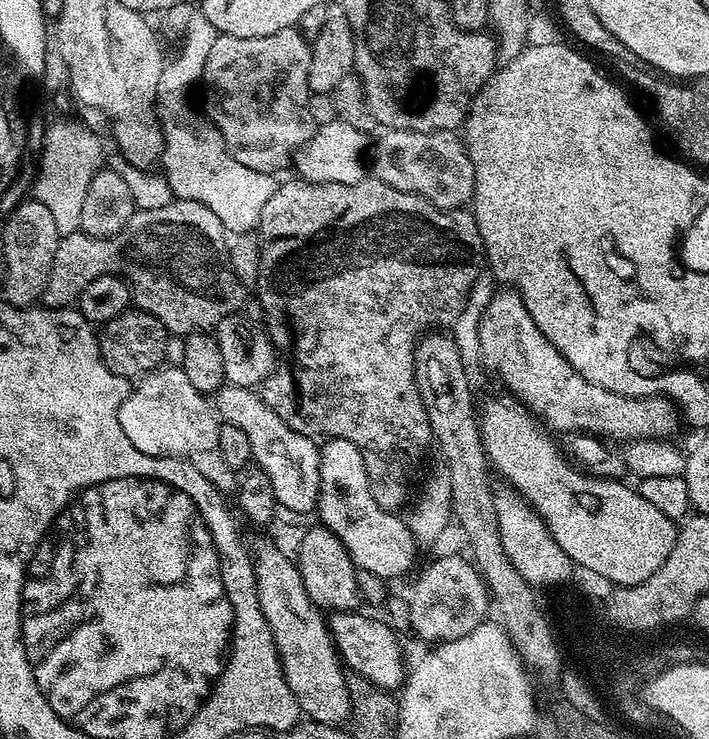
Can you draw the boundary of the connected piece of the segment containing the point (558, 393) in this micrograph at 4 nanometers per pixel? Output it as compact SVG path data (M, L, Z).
M497 290L490 298L490 306L486 306L482 322L478 326L478 346L483 367L496 368L497 374L508 387L505 389L521 404L525 404L528 411L542 422L543 427L553 433L593 432L594 435L612 442L667 440L675 437L675 432L682 425L679 408L663 394L623 396L582 378L582 374L578 374L578 370L574 370L574 366L570 366L570 362L566 362L566 358L562 358L558 349L544 337L542 330L538 330L534 318L530 318L522 298L515 290Z

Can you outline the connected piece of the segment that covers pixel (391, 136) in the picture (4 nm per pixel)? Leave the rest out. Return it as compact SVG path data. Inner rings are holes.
M389 128L379 133L376 153L370 160L373 177L394 190L418 194L439 208L462 208L474 194L474 166L464 141L455 131L415 132Z

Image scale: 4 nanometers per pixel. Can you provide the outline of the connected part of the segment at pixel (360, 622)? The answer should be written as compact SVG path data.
M360 610L333 611L328 620L328 631L336 644L340 659L355 675L366 678L374 686L385 690L396 690L406 679L404 652L400 649L398 632L383 619L363 616Z

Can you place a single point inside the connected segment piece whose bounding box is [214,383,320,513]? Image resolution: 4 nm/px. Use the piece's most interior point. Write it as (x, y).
(291, 461)

